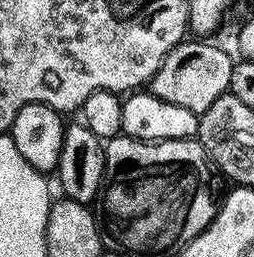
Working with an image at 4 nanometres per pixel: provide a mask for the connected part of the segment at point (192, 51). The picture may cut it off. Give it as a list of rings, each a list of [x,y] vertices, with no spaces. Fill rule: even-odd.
[[[184,42],[178,44],[165,58],[165,66],[151,80],[149,91],[152,96],[169,102],[169,106],[181,106],[193,115],[201,117],[217,102],[217,98],[228,95],[233,82],[233,70],[237,60],[223,48],[214,48],[211,42]]]

